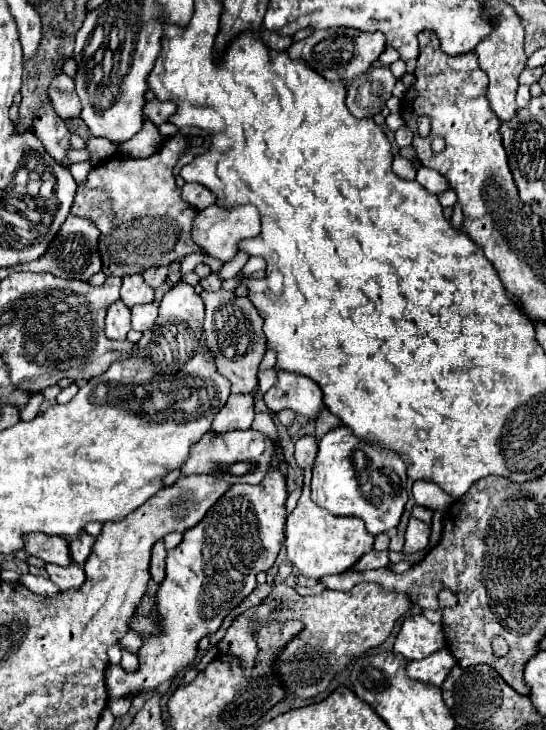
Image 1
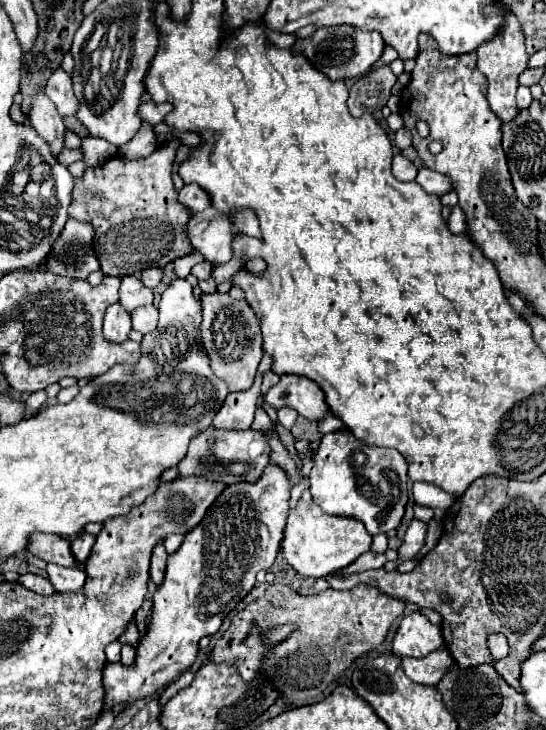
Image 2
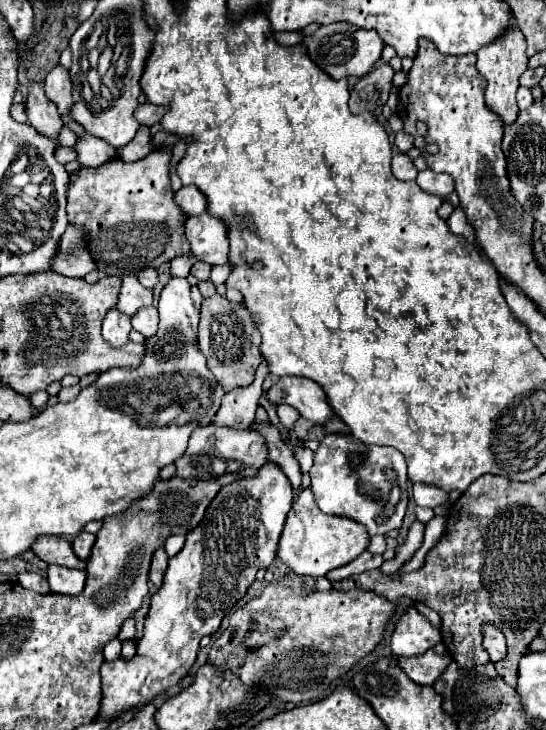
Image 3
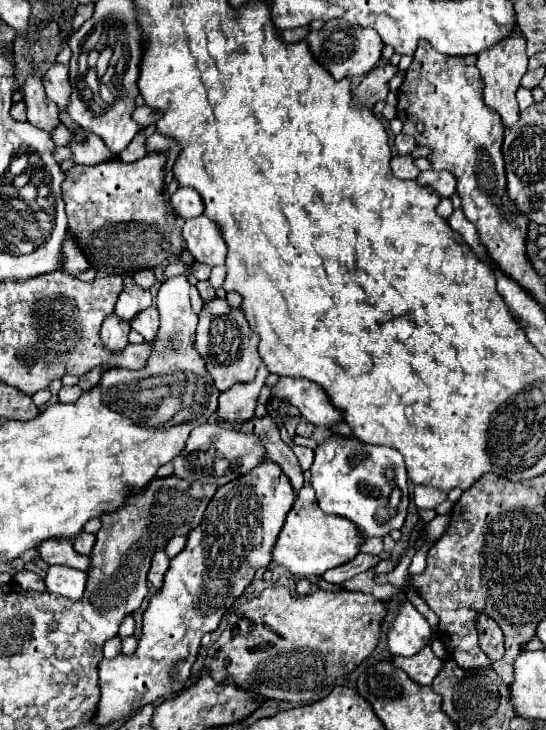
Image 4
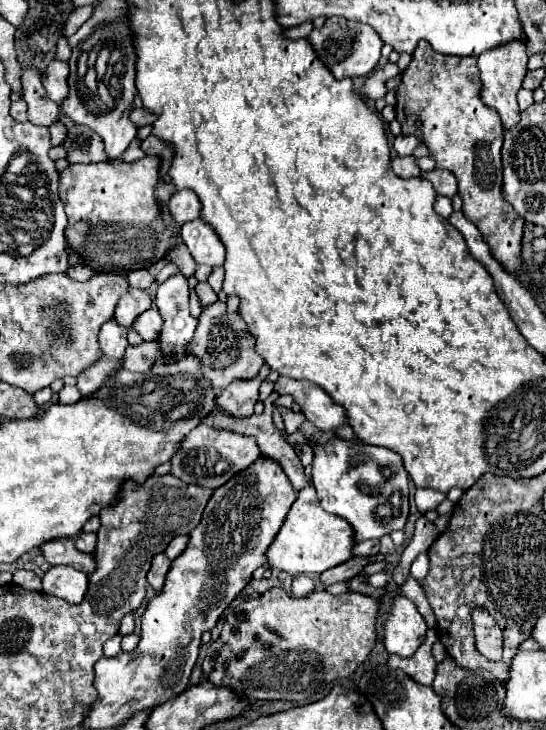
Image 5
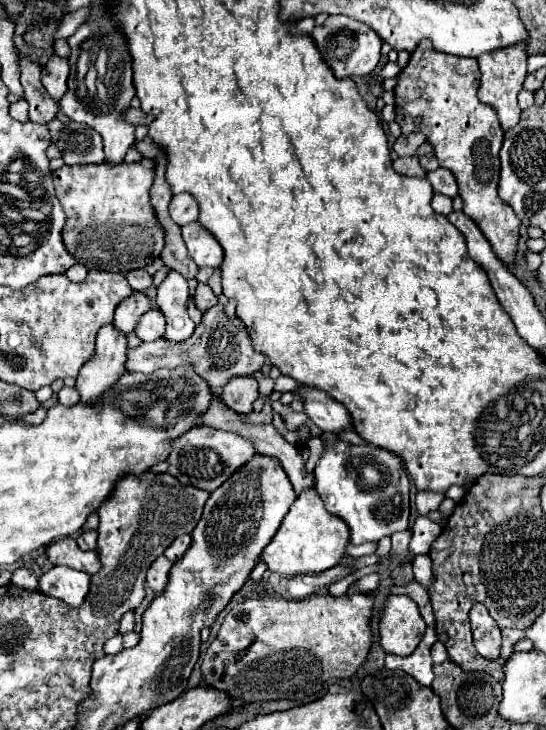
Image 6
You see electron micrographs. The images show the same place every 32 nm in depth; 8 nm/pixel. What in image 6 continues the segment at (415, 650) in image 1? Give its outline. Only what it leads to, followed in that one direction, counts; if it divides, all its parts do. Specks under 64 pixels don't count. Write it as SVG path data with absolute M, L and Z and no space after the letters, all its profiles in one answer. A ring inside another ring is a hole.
M388 596L378 626L380 646L398 656L412 654L426 630L416 602L408 596Z

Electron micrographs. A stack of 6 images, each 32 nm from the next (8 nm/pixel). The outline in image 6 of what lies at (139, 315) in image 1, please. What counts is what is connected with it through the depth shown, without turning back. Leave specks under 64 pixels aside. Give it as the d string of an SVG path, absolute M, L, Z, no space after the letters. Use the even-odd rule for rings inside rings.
M148 310L142 318L140 318L140 324L136 328L136 336L142 340L142 342L154 342L158 338L164 336L164 330L166 330L166 318L160 310Z

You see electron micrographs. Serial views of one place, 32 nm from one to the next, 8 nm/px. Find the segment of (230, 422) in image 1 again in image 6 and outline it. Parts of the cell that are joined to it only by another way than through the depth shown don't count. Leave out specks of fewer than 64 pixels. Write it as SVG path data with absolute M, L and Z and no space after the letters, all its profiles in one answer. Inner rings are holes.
M234 376L226 382L220 396L234 412L250 412L254 400L258 398L258 382L252 376Z

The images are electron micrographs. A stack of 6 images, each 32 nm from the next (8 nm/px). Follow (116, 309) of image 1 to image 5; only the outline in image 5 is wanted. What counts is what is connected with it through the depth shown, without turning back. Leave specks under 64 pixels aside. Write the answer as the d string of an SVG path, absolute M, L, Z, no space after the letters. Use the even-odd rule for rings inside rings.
M114 320L102 324L98 334L100 344L100 358L84 368L78 376L78 390L82 392L82 398L90 398L96 394L102 386L106 386L106 380L110 380L112 374L122 370L124 362L124 350L128 346L124 328L120 328Z

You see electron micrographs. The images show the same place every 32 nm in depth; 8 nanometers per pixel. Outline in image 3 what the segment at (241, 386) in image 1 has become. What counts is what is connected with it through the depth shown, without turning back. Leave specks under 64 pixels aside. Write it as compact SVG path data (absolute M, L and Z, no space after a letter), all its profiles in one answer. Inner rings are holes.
M212 296L204 298L200 310L200 324L198 324L198 344L200 352L208 360L208 370L216 376L218 384L224 390L232 390L236 386L246 386L254 380L254 372L262 362L260 356L260 334L252 324L248 310L244 304L232 304L226 296Z

